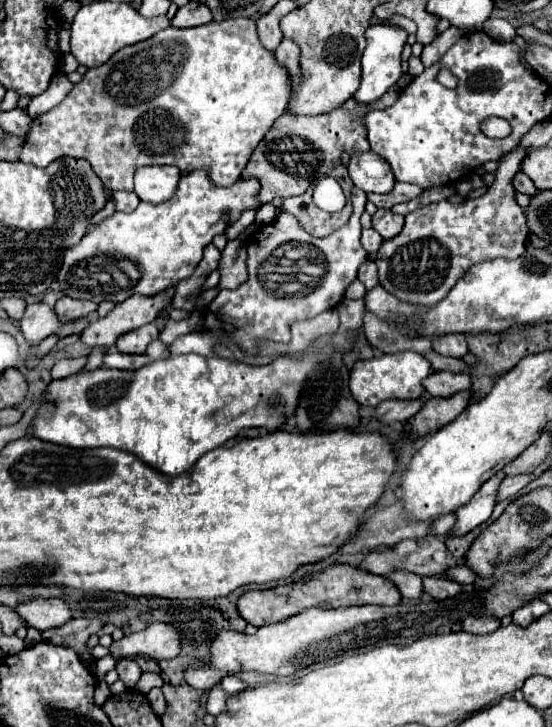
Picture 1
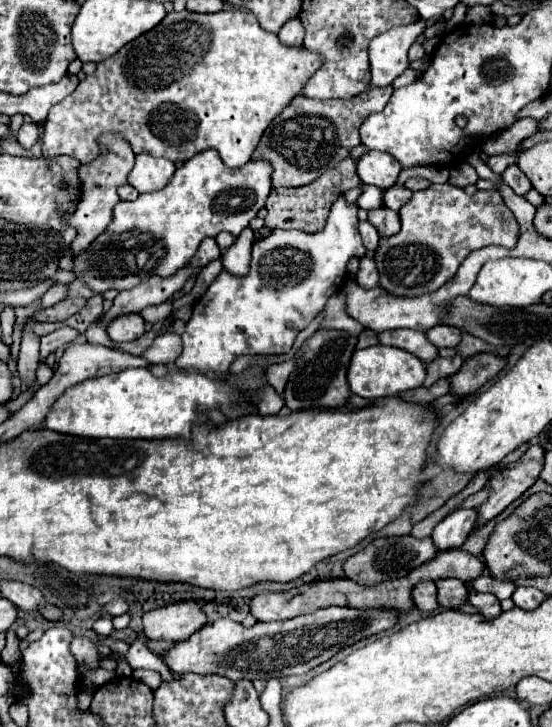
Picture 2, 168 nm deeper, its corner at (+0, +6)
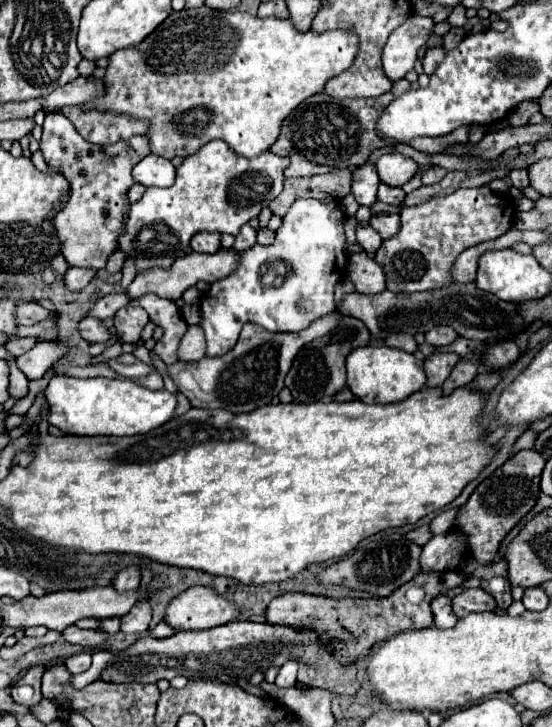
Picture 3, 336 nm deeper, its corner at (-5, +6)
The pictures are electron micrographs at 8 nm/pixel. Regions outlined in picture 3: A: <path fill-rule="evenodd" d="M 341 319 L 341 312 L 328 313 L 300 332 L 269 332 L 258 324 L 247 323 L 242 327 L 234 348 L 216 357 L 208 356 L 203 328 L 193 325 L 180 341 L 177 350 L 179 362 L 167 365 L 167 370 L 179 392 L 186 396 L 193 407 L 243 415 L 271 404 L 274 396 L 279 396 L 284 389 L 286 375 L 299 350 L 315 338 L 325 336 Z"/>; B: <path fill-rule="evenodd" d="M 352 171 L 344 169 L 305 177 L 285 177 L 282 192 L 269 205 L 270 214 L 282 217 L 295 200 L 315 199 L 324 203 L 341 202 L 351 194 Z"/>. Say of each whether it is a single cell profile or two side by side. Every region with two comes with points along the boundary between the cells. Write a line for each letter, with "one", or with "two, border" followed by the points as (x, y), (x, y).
A: two, border (207, 356), (196, 361), (179, 361)
B: one

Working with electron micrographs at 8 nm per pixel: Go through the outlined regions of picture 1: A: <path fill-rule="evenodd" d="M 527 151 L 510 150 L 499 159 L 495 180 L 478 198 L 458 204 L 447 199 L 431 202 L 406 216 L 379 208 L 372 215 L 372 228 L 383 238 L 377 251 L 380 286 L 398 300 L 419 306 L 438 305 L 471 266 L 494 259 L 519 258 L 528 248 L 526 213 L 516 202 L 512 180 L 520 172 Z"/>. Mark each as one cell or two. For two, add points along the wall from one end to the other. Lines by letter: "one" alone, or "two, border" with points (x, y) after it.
A: two, border (404, 216), (402, 228), (395, 235), (383, 241)

